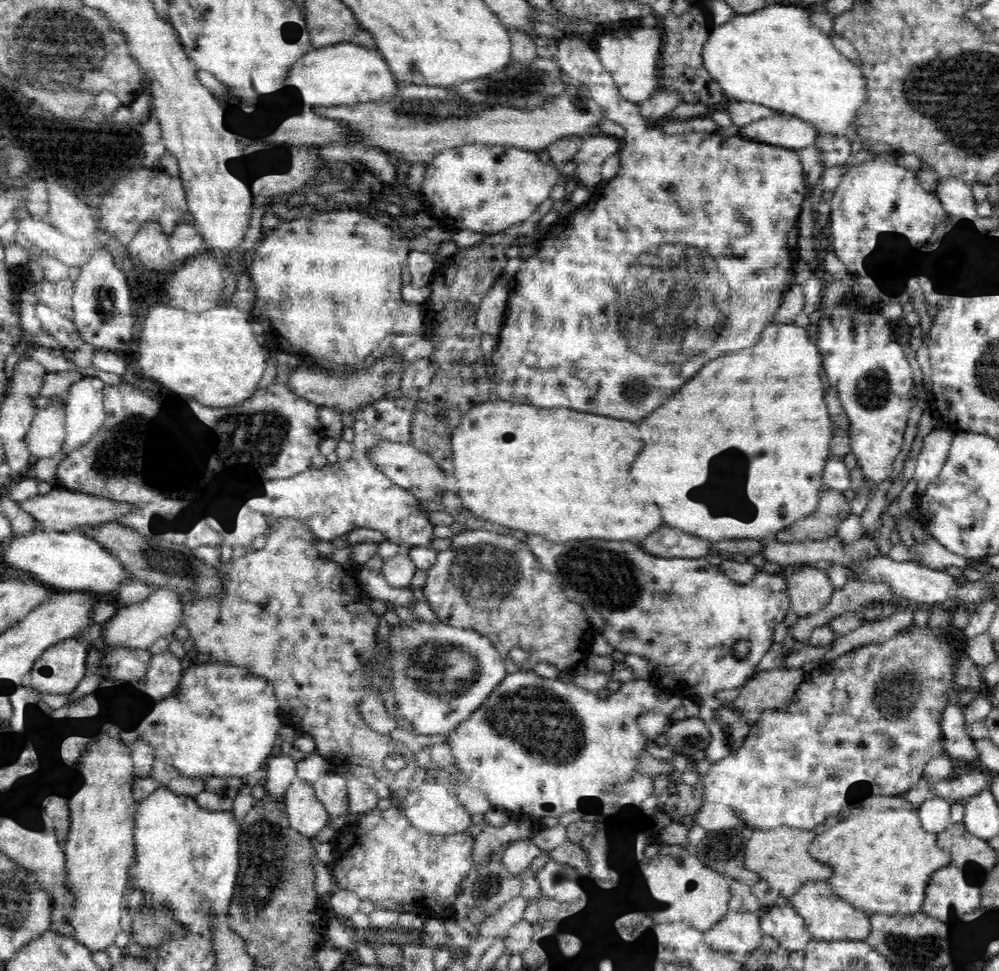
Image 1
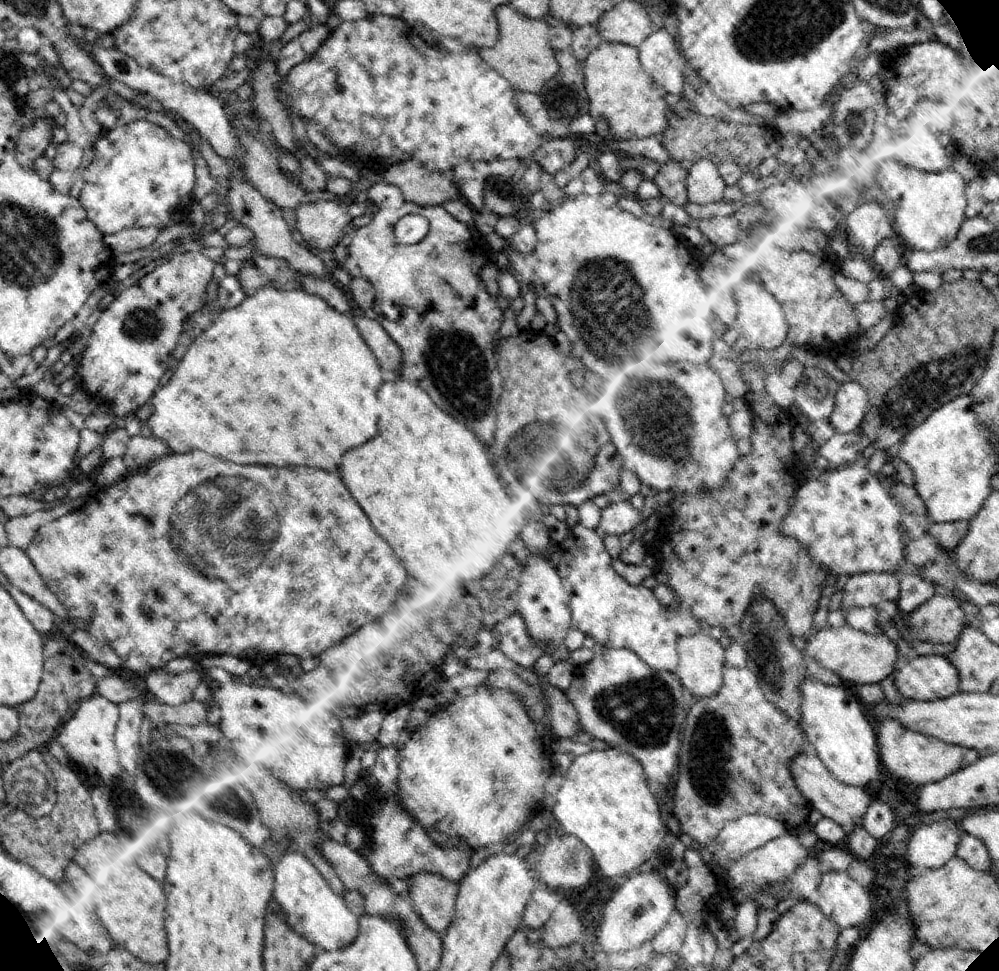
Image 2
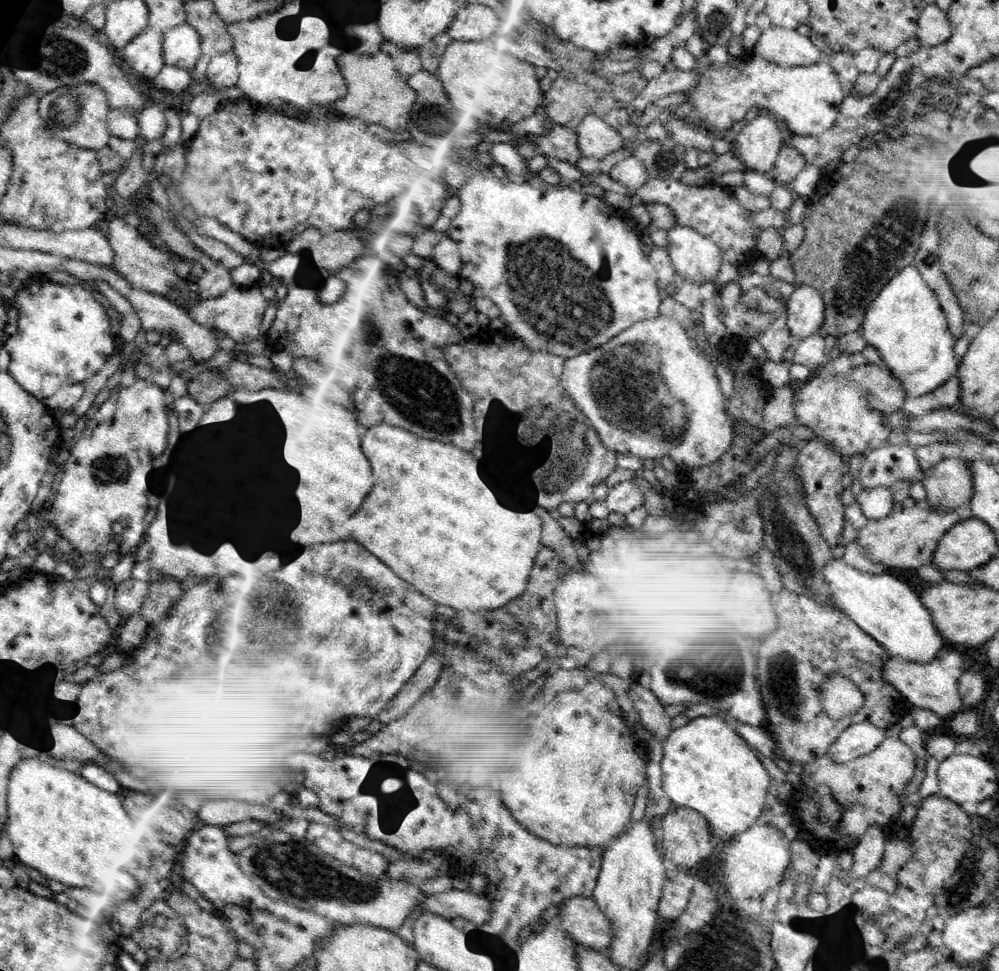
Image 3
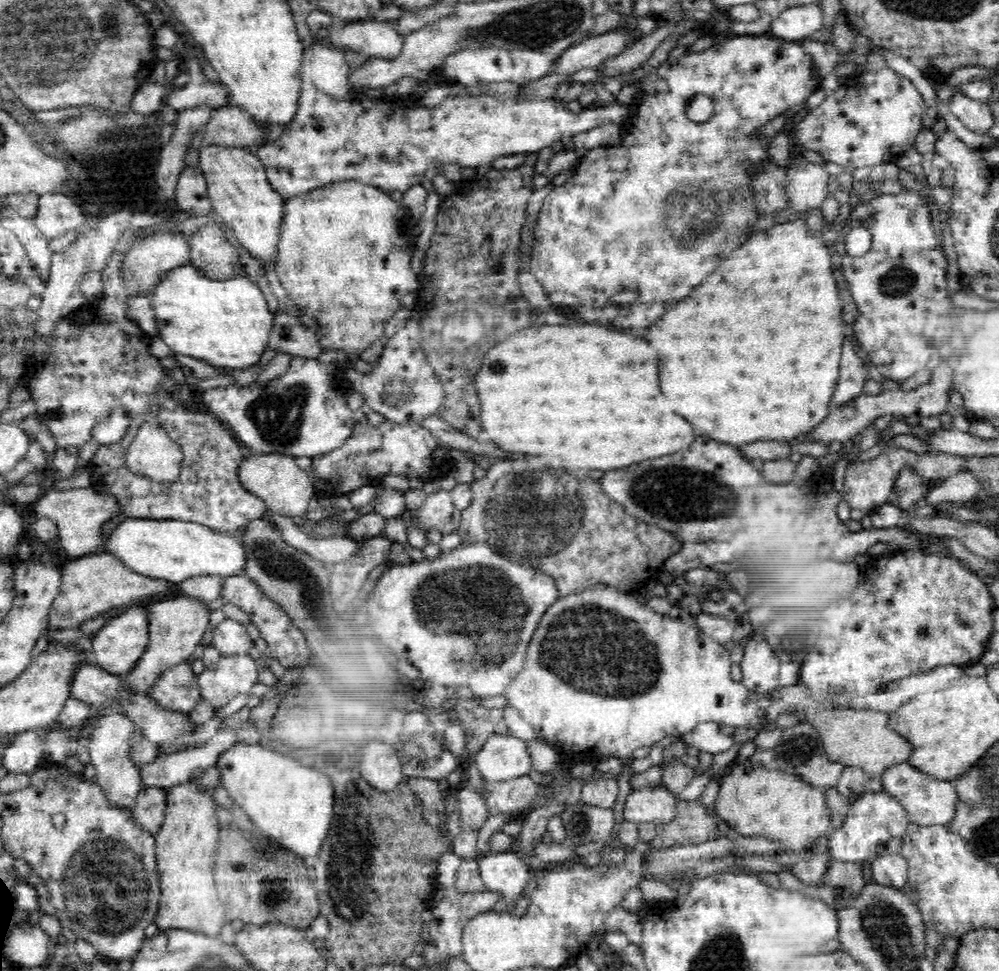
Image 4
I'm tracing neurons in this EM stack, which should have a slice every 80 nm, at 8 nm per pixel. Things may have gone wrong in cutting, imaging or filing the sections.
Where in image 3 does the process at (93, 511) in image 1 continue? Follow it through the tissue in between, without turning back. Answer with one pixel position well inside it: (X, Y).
(930, 686)

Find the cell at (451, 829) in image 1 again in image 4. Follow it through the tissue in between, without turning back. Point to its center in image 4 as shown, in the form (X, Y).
(501, 758)

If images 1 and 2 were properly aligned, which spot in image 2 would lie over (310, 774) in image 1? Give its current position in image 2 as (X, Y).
(818, 427)

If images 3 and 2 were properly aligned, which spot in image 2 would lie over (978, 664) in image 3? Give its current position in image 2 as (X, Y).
(898, 798)

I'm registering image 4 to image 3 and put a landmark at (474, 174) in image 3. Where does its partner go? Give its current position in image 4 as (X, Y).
(736, 709)

